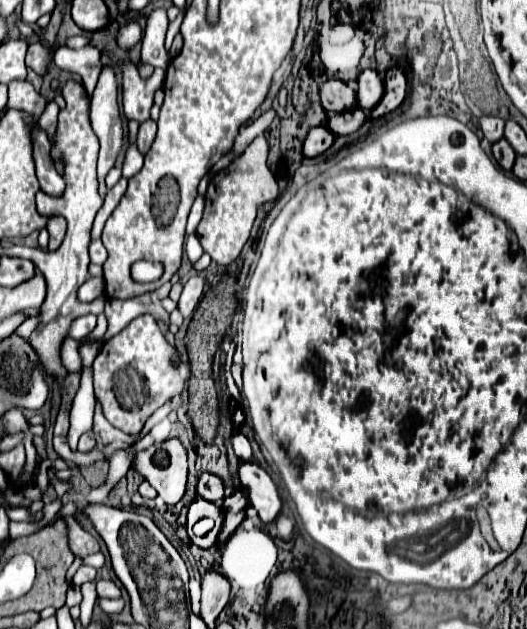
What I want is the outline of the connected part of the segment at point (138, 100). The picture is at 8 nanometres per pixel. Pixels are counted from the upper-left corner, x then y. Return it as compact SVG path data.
M122 65L122 105L128 119L148 121L154 105L154 93L164 85L166 70L155 68L150 79L138 75L136 65Z

